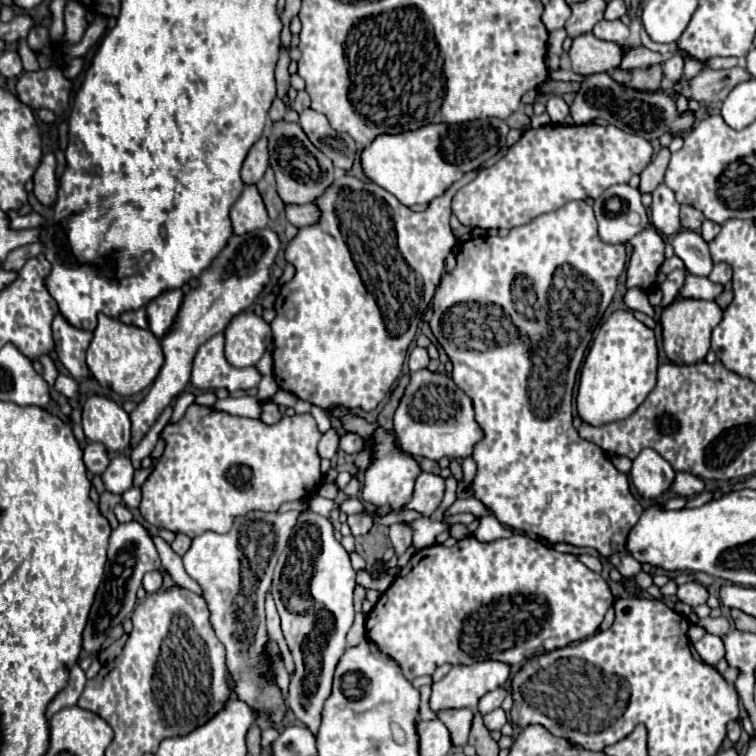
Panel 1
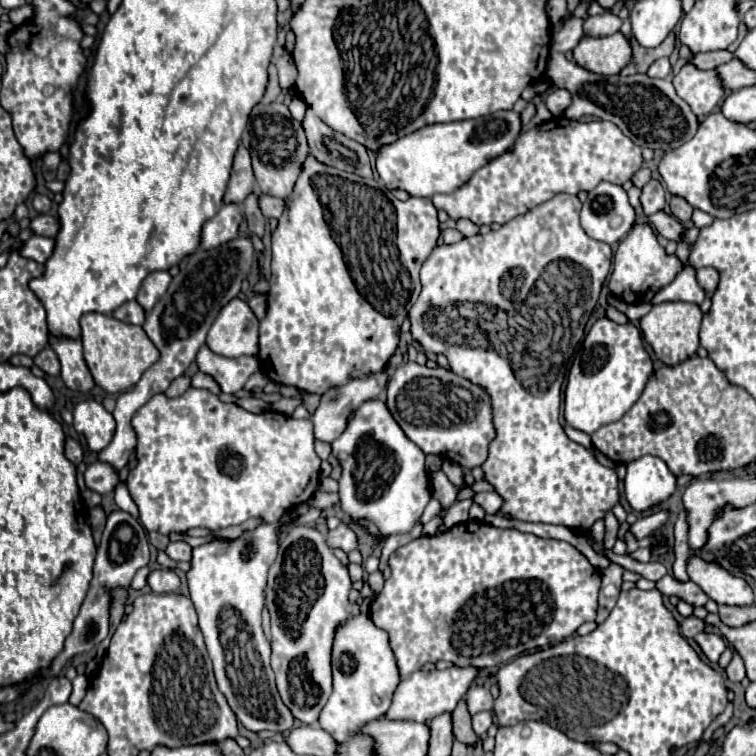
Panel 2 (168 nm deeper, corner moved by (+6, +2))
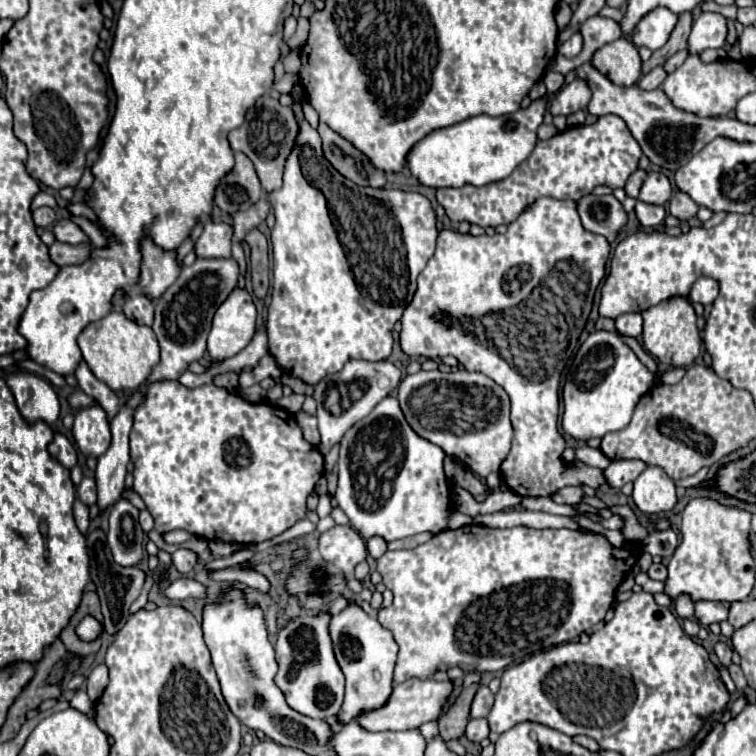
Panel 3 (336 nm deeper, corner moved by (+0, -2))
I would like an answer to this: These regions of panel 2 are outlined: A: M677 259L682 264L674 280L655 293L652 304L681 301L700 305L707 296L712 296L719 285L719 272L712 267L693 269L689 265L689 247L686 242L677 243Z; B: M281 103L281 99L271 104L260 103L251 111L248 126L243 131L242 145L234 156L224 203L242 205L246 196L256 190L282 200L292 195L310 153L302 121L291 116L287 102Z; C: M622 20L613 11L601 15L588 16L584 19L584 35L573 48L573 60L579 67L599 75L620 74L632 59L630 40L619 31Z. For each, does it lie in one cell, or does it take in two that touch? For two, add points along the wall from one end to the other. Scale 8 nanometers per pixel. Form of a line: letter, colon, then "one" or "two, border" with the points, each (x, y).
A: two, border (696, 269), (696, 281), (707, 295)
B: two, border (242, 145), (250, 154), (257, 189)
C: two, border (619, 32), (616, 31), (603, 36), (583, 35)

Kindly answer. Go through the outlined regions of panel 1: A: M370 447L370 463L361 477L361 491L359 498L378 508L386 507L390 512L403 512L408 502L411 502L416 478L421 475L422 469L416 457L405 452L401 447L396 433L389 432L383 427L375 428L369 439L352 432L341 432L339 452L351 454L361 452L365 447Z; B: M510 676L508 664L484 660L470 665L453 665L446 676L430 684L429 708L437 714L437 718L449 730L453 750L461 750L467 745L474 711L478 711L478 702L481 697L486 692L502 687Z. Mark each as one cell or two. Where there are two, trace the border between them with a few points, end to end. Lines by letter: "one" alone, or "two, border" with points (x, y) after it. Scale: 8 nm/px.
A: one
B: two, border (473, 711), (468, 707), (459, 707), (442, 709), (436, 713)

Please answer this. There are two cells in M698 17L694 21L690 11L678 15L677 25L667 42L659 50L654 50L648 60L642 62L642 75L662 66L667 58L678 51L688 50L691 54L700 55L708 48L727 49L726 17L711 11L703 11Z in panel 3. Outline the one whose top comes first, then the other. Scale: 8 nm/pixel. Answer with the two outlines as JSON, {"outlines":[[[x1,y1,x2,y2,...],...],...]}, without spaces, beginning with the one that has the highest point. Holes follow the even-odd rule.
{"outlines":[[[683,12,678,15,677,25,673,28,667,42,659,50,654,50,648,60,642,62,642,75,647,74,653,68,662,66,667,58,678,51,688,49,688,36,692,30,692,22,694,22,692,12]],[[702,12,694,22,688,36,688,51,700,55,708,48,727,49,726,17,716,12]]]}

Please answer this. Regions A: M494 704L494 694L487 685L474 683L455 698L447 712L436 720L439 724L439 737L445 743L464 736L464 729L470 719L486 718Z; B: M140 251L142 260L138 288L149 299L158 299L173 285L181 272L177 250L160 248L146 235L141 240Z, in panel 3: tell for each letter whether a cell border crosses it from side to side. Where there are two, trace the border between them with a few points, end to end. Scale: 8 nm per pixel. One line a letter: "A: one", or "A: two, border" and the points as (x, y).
A: two, border (480, 685), (476, 689), (469, 706), (470, 718)
B: one

